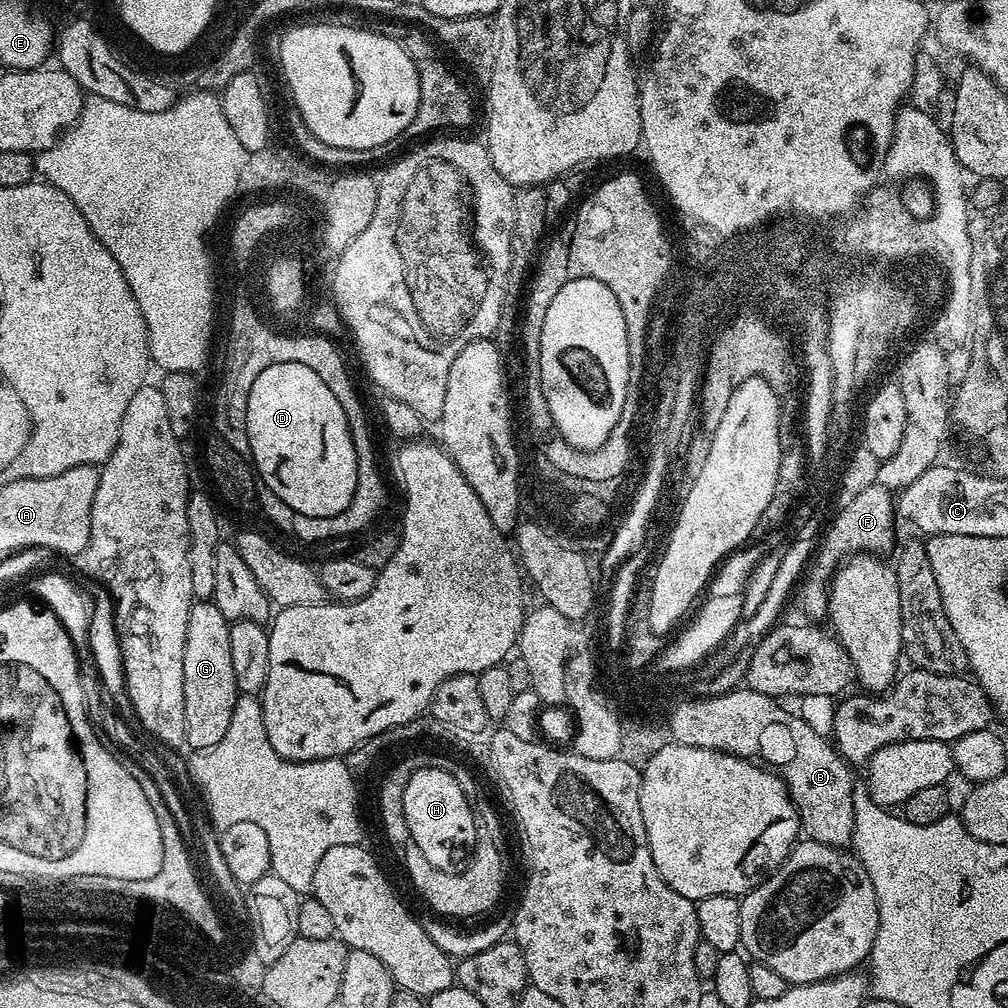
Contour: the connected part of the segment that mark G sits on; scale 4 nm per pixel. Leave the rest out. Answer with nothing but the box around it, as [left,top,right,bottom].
[182,600,236,754]

